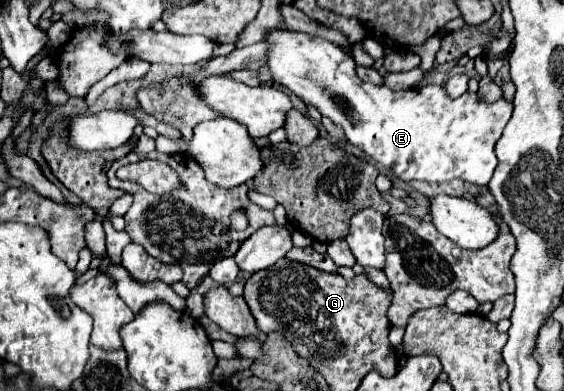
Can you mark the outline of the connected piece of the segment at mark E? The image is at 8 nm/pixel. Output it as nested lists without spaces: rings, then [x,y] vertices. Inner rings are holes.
[[[271,29],[265,33],[267,43],[267,67],[275,85],[289,89],[297,99],[305,105],[315,107],[323,117],[329,117],[337,127],[345,131],[345,139],[359,147],[365,155],[373,157],[377,165],[387,167],[395,177],[401,181],[451,181],[463,179],[467,183],[487,185],[491,175],[497,167],[497,157],[493,153],[495,143],[499,141],[507,121],[511,119],[513,105],[507,103],[503,97],[487,105],[477,99],[475,93],[465,93],[459,99],[449,99],[443,87],[439,85],[425,85],[407,91],[391,91],[389,87],[377,87],[373,83],[365,83],[355,75],[355,61],[349,49],[339,47],[323,37],[297,33],[289,29]]]

